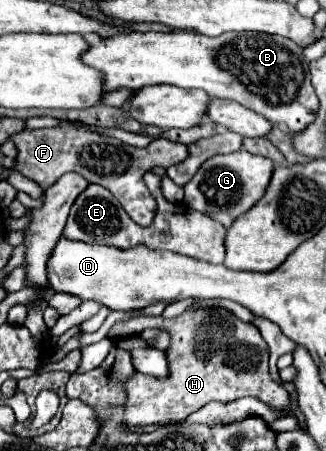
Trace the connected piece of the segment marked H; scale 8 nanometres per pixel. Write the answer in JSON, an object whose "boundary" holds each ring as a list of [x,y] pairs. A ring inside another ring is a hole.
{"boundary":[[[213,306],[189,308],[181,316],[171,320],[163,316],[135,316],[129,320],[115,322],[109,330],[109,338],[121,340],[131,334],[141,334],[147,328],[161,328],[171,336],[171,344],[165,350],[169,374],[165,378],[155,378],[149,374],[135,372],[135,376],[125,382],[127,402],[123,424],[147,426],[157,424],[161,420],[183,422],[189,414],[197,412],[211,400],[233,402],[245,396],[259,398],[275,410],[283,410],[289,406],[287,390],[273,378],[269,378],[269,354],[265,340],[253,324],[241,322],[233,312]],[[205,344],[221,344],[221,348],[215,352],[207,352]]]}

